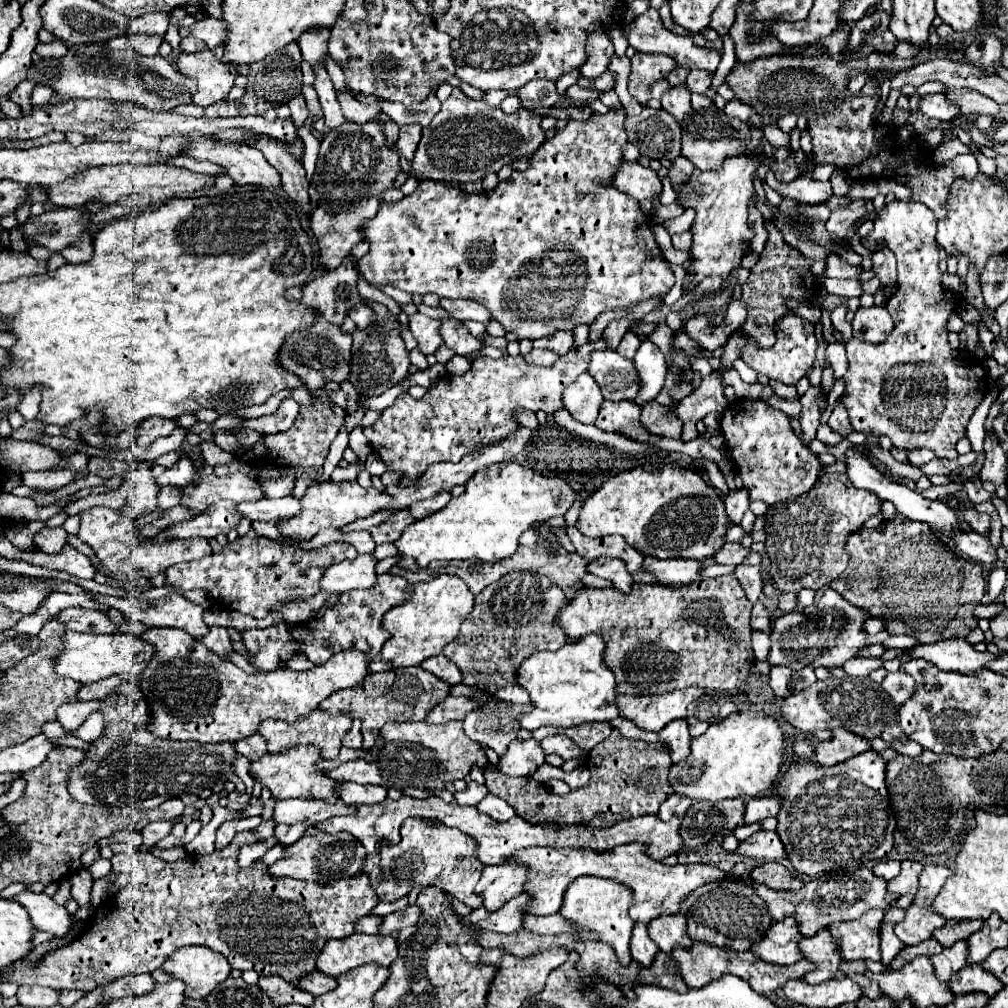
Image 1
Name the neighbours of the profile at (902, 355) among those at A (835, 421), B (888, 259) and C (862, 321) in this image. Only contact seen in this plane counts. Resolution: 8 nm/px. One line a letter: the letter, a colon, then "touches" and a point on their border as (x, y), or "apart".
A: touches (847, 412)
B: touches (894, 257)
C: touches (888, 334)

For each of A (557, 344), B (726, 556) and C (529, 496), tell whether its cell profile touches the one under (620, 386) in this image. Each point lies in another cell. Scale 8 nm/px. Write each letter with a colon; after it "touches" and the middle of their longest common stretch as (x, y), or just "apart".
A: apart
B: apart
C: apart

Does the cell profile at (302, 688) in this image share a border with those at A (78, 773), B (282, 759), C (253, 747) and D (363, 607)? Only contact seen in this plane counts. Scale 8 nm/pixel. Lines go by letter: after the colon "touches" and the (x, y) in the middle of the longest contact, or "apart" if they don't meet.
A: touches (171, 739)
B: apart
C: touches (245, 737)
D: touches (343, 651)

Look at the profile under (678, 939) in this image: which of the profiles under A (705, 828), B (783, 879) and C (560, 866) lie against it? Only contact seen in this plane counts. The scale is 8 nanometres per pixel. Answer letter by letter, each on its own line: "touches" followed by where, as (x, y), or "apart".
A: apart
B: apart
C: touches (662, 916)

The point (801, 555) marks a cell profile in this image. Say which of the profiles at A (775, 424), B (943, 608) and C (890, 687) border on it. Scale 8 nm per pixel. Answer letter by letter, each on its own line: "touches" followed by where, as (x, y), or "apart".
A: touches (800, 494)
B: touches (847, 556)
C: apart

